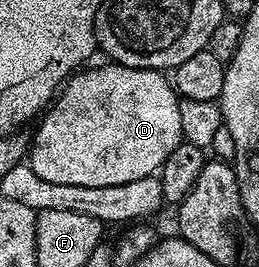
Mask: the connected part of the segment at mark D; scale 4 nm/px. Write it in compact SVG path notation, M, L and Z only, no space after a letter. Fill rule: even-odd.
M104 62L98 68L82 67L74 71L69 79L65 81L63 87L58 91L55 99L48 105L47 111L40 117L41 125L37 128L37 133L32 133L31 147L27 153L27 163L33 168L39 178L49 183L61 184L63 187L109 187L123 186L124 183L134 182L134 180L144 176L154 175L164 164L173 151L183 143L182 135L182 101L179 99L177 89L171 83L170 77L164 71L156 68L132 68L126 64L116 62Z

